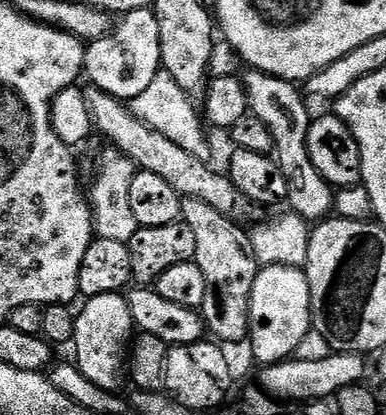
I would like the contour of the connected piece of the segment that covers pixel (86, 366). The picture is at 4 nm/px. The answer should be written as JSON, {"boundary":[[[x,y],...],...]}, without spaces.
{"boundary":[[[118,292],[101,294],[90,297],[84,304],[87,305],[81,310],[78,309],[75,318],[75,335],[73,337],[75,357],[73,357],[73,363],[79,369],[79,373],[87,378],[93,386],[101,386],[105,390],[118,393],[120,391],[119,371],[122,368],[124,371],[125,368],[124,357],[122,360],[119,355],[122,352],[124,355],[135,328],[131,311],[127,305],[127,297]]]}

